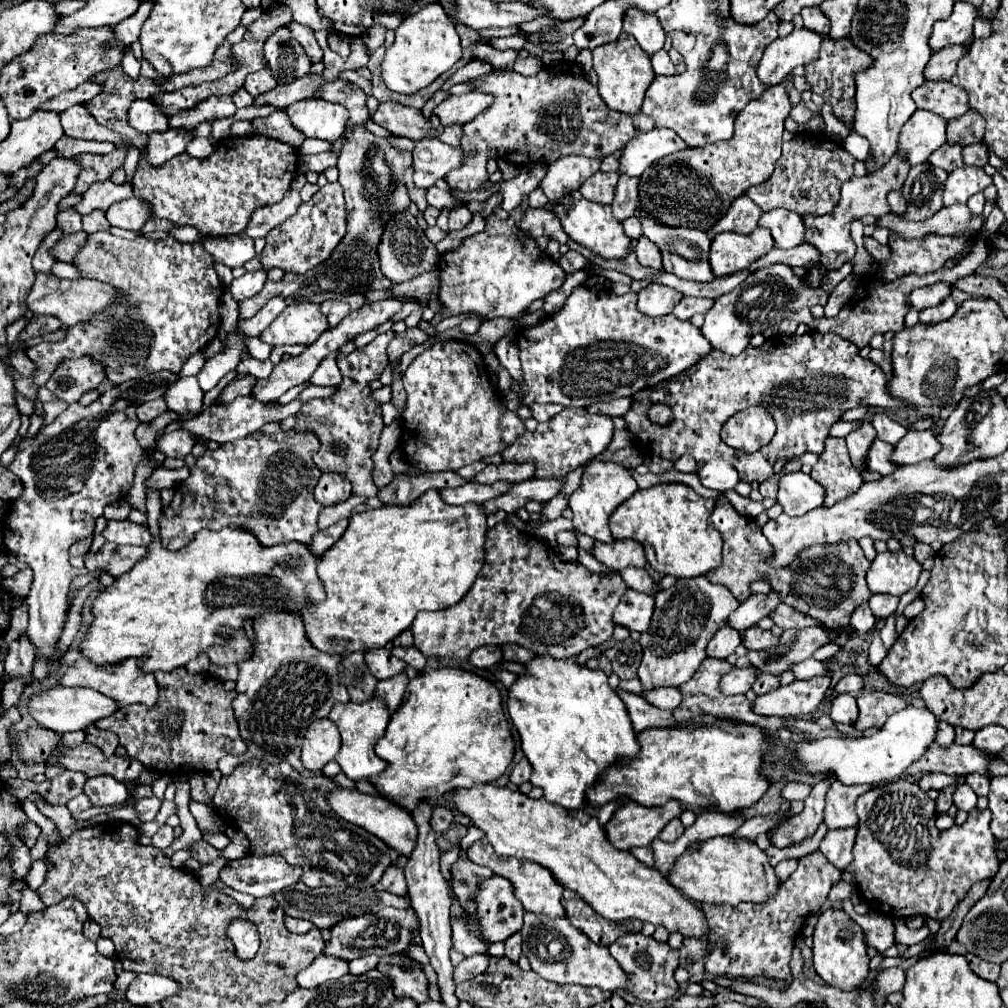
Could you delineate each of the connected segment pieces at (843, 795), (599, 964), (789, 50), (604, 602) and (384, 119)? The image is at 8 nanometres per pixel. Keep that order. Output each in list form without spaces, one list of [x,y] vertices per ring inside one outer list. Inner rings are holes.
[[[832,783],[826,793],[826,807],[824,807],[824,825],[828,831],[832,829],[848,829],[858,825],[858,815],[854,811],[856,799],[866,793],[866,787],[844,787],[842,783]]]
[[[524,913],[522,933],[522,955],[528,957],[532,971],[554,983],[576,983],[586,987],[600,987],[602,991],[620,991],[628,981],[628,975],[620,971],[616,959],[612,959],[608,947],[592,943],[584,933],[574,931],[566,917],[538,917]]]
[[[794,29],[788,37],[772,41],[756,67],[758,79],[766,85],[778,85],[798,65],[810,63],[820,51],[822,35],[808,29]]]
[[[502,521],[486,531],[484,565],[464,599],[448,609],[416,615],[410,631],[424,657],[466,659],[482,645],[516,643],[534,655],[566,659],[612,637],[612,611],[626,589],[620,573],[592,573],[580,563],[564,561],[534,535]]]
[[[394,101],[380,103],[378,109],[374,111],[374,115],[370,115],[370,119],[374,123],[378,123],[380,127],[388,129],[390,133],[394,133],[398,137],[408,137],[412,141],[422,139],[430,131],[434,131],[430,121],[426,121],[420,111],[416,111],[412,107],[404,107]]]

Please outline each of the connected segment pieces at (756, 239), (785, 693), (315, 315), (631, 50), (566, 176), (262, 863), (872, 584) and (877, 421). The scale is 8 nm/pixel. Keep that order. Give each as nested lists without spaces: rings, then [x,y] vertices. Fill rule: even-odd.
[[[756,227],[748,235],[718,233],[710,247],[710,269],[716,277],[742,271],[774,247],[772,235],[762,227]]]
[[[818,675],[808,681],[794,681],[786,687],[778,687],[766,695],[760,695],[752,703],[756,715],[776,715],[776,717],[800,717],[810,715],[822,703],[830,687],[830,675]]]
[[[316,303],[288,305],[268,329],[260,333],[260,339],[274,345],[312,345],[328,327],[324,315],[320,315]]]
[[[622,33],[616,43],[608,43],[594,51],[594,71],[598,75],[598,93],[604,103],[614,111],[636,113],[642,107],[644,93],[654,79],[654,71],[650,65],[650,55],[640,49],[632,35]]]
[[[560,157],[558,161],[548,165],[544,179],[540,181],[540,189],[548,197],[550,203],[564,197],[568,191],[580,189],[580,185],[592,177],[602,159],[588,159],[588,157]]]
[[[244,855],[242,859],[230,861],[220,871],[222,883],[256,899],[274,897],[298,883],[300,877],[302,869],[298,865],[288,865],[280,855]]]
[[[884,551],[872,561],[866,573],[866,583],[872,593],[890,593],[900,597],[916,587],[920,569],[920,563],[912,555],[904,555],[904,551]]]
[[[874,413],[870,423],[874,425],[874,429],[878,433],[878,439],[882,439],[886,443],[892,443],[892,445],[896,445],[902,439],[902,435],[906,433],[906,429],[902,425],[898,425],[896,421],[892,421],[886,413]]]

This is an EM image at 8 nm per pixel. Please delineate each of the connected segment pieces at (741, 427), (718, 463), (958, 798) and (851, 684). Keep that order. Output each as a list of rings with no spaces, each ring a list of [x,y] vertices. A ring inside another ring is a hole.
[[[748,407],[736,415],[732,415],[722,431],[722,441],[738,451],[756,453],[760,447],[768,443],[776,433],[776,425],[772,417],[762,407]]]
[[[712,459],[708,463],[704,463],[702,469],[698,469],[698,477],[700,483],[708,489],[716,489],[716,491],[728,491],[734,489],[736,483],[740,481],[736,475],[736,469],[722,459]]]
[[[962,783],[956,791],[954,791],[954,795],[952,795],[952,799],[954,799],[954,805],[958,807],[958,809],[962,809],[962,811],[972,811],[974,807],[976,807],[976,793],[970,789],[970,785],[968,783]]]
[[[850,673],[850,675],[844,675],[836,687],[834,687],[834,693],[858,693],[862,691],[864,683],[862,683],[862,675],[858,673]]]

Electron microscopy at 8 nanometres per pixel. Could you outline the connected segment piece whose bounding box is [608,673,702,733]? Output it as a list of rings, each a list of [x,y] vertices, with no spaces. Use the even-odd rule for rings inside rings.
[[[610,673],[610,687],[616,689],[616,693],[620,695],[620,699],[624,701],[628,715],[632,719],[632,727],[636,733],[644,731],[644,729],[652,729],[652,727],[686,727],[686,725],[702,725],[702,717],[694,717],[694,719],[682,719],[680,723],[674,719],[672,711],[660,711],[656,707],[652,707],[644,697],[634,695],[634,693],[626,693],[618,689],[618,675]]]

